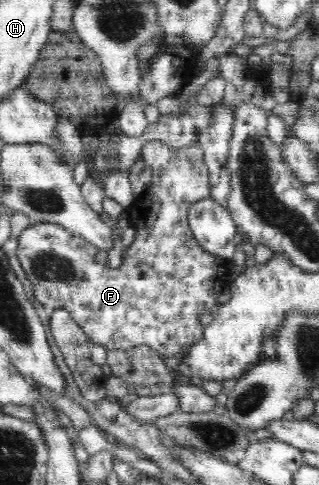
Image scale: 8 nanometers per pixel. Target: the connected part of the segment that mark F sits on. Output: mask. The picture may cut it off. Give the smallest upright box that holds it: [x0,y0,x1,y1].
[17,140,230,359]

